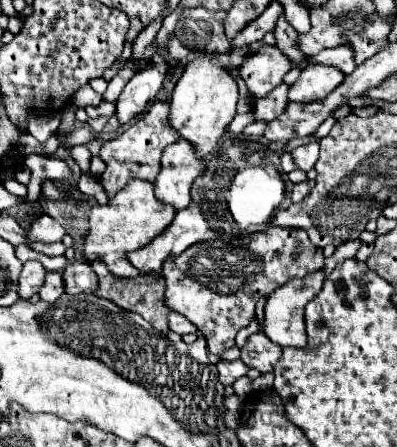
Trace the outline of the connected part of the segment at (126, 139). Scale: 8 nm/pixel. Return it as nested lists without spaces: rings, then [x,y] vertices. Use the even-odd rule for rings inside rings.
[[[155,102],[151,106],[151,110],[145,112],[145,116],[139,122],[131,124],[131,128],[127,128],[123,132],[121,138],[105,142],[101,148],[101,158],[105,160],[107,168],[99,176],[99,182],[101,182],[107,198],[113,198],[121,188],[125,188],[125,184],[133,176],[153,182],[153,178],[157,178],[157,174],[161,170],[163,150],[177,140],[179,140],[179,134],[173,130],[173,126],[169,126],[169,102]]]

